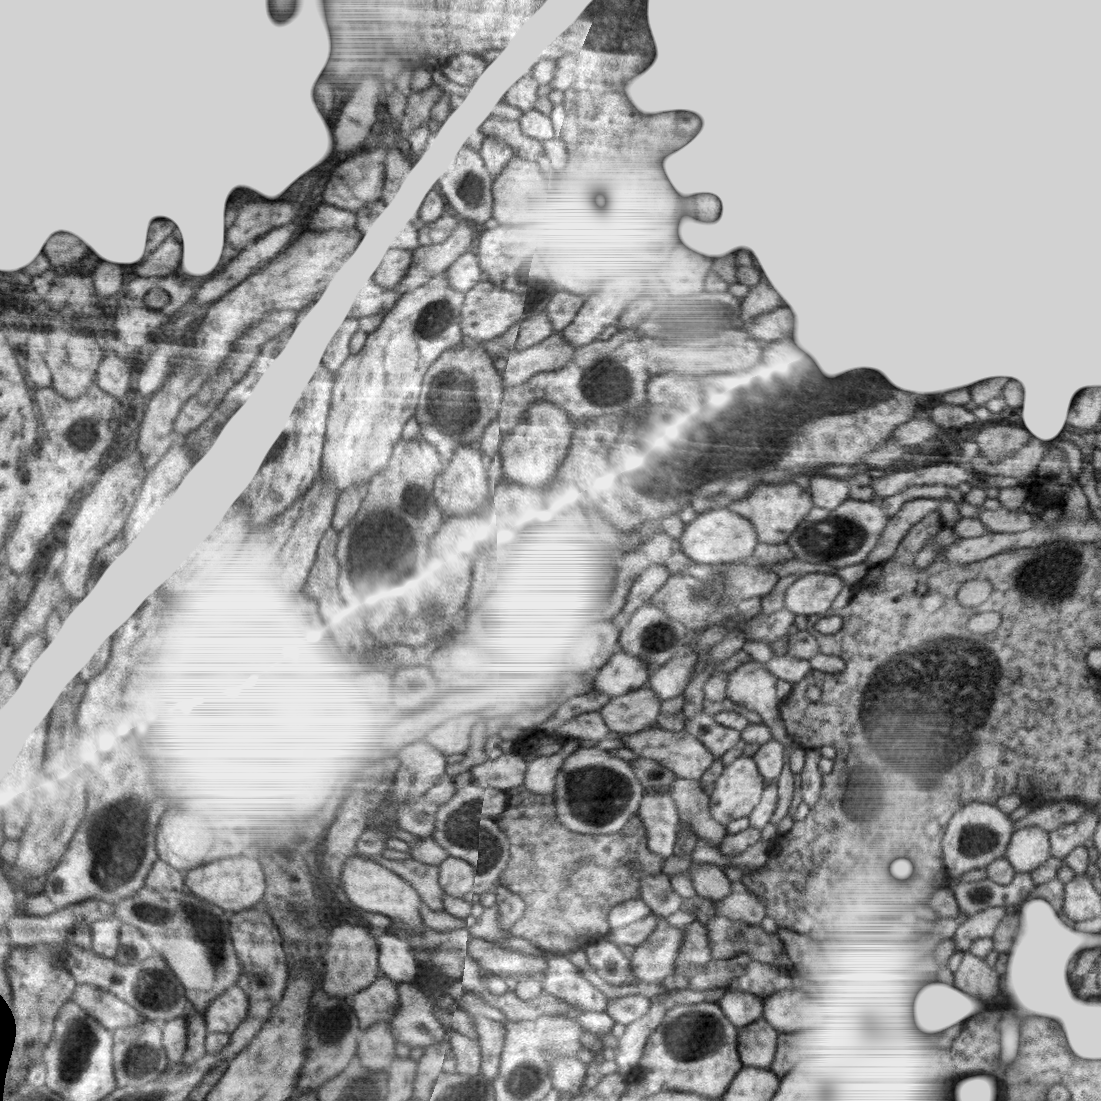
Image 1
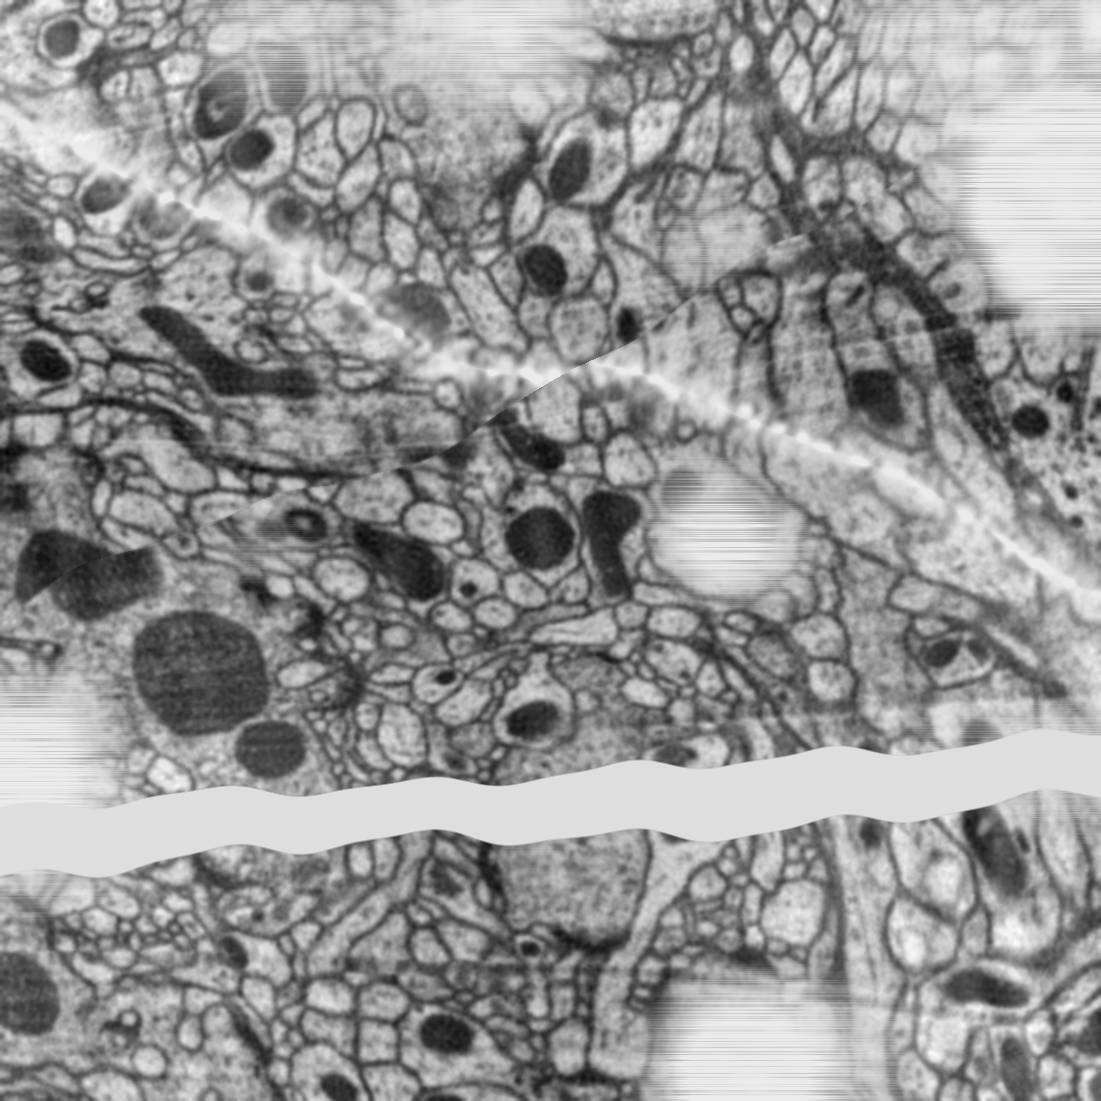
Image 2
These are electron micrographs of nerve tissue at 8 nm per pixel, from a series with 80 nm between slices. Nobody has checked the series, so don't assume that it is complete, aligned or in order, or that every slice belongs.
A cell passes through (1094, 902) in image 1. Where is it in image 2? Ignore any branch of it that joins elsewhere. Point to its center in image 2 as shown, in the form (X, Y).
(80, 894)

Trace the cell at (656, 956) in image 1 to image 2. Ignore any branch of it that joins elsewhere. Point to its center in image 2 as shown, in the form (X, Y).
(466, 944)

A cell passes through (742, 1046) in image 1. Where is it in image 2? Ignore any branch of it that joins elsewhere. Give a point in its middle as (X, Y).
(379, 1042)

